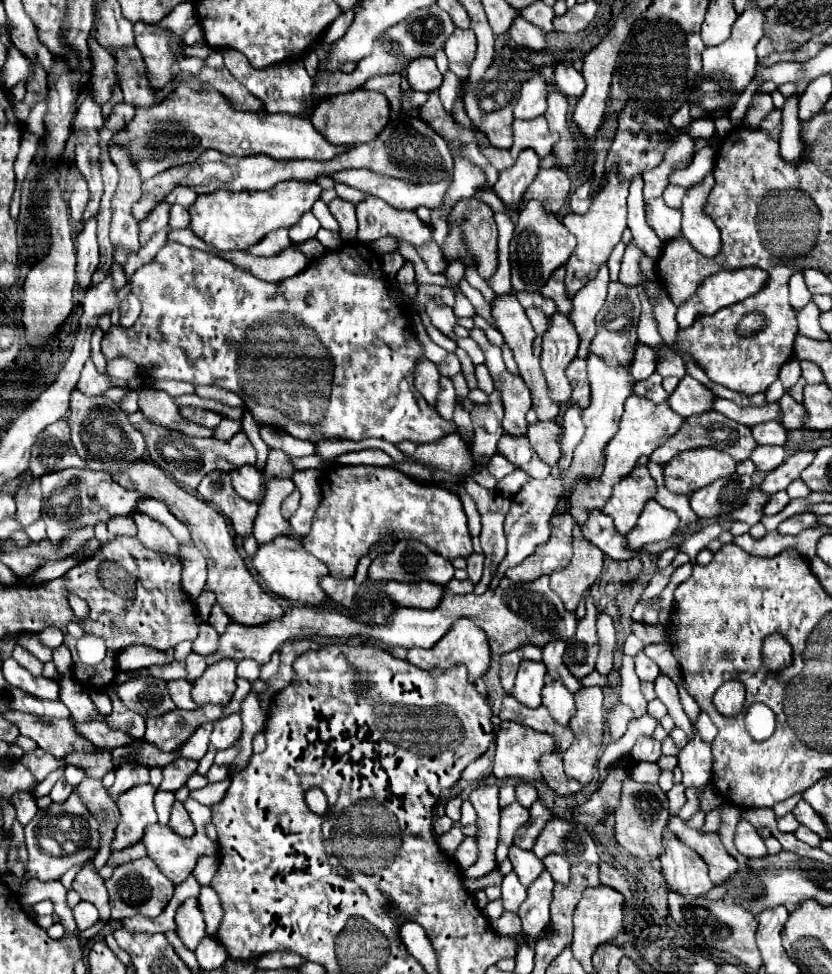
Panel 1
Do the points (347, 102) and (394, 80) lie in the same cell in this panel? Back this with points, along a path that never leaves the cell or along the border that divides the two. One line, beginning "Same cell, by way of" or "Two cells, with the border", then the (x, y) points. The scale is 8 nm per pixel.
Two cells, with the border (359, 90), (375, 91), (384, 95), (384, 97), (386, 97), (386, 99), (388, 100), (388, 103), (390, 104), (391, 116), (393, 118)

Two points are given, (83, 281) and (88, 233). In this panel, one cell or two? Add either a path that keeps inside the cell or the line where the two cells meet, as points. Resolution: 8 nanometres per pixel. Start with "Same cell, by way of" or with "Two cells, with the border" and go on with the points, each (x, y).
Same cell, by way of (83, 270)

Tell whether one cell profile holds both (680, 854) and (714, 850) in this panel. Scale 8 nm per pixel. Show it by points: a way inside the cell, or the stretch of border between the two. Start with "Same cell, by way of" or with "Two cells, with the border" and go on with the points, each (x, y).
Two cells, with the border (667, 828), (670, 828), (670, 831), (680, 838), (680, 841), (683, 841), (689, 848), (695, 849), (704, 858), (708, 866), (710, 879), (715, 886)

